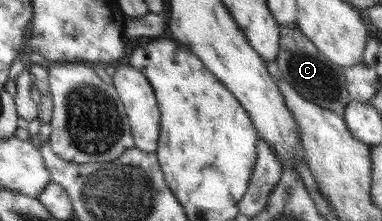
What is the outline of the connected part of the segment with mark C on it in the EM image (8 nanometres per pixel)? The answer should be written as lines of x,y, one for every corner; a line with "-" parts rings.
297,23
280,26
279,53
275,58
275,62
278,64
278,70
282,75
281,80
289,82
292,88
302,96
302,98
342,116
346,105
352,100
347,91
343,67
330,62
326,56
318,50
318,47
297,27

